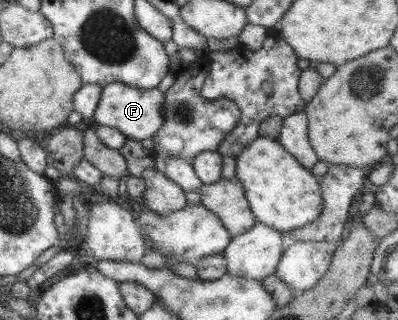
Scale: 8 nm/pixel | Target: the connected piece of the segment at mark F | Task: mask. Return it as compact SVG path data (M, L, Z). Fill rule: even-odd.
M111 83L102 86L101 96L94 112L95 122L99 125L112 126L128 139L149 144L152 136L165 122L162 115L164 92L158 87L131 87L123 83Z

